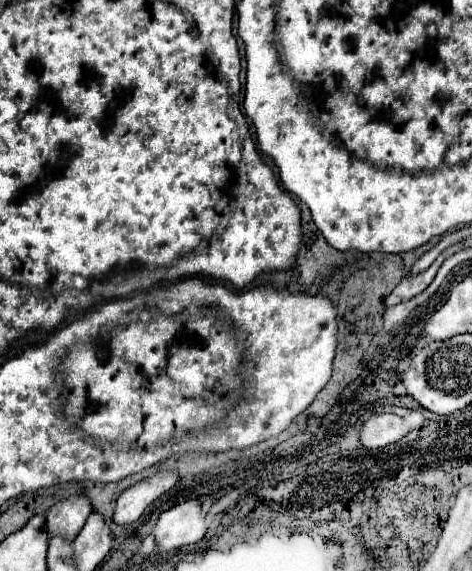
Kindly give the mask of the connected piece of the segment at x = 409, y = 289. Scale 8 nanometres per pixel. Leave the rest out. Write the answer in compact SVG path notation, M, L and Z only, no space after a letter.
M444 251L426 271L422 271L422 273L418 273L418 275L406 275L406 277L396 285L396 289L390 293L390 297L386 299L386 305L396 305L396 303L400 303L400 301L412 299L414 295L422 293L422 291L432 283L432 279L436 277L436 271L438 271L440 265L444 263L444 259L446 259L446 251Z

